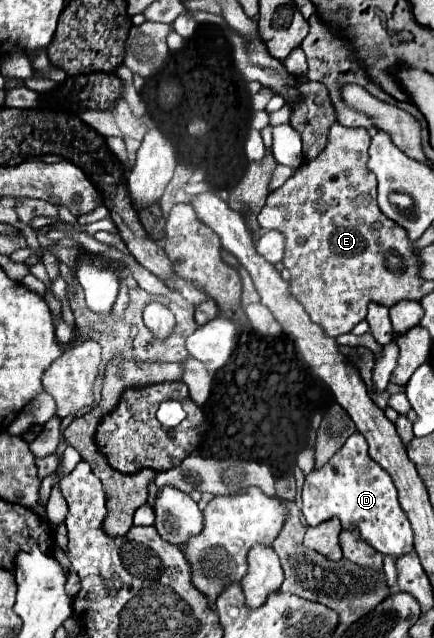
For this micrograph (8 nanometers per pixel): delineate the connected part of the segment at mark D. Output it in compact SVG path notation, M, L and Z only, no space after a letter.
M353 433L319 471L311 471L303 485L303 515L311 527L337 517L341 529L355 529L363 541L383 555L401 557L413 551L413 531L397 501L397 489L385 469L367 453L367 441Z

